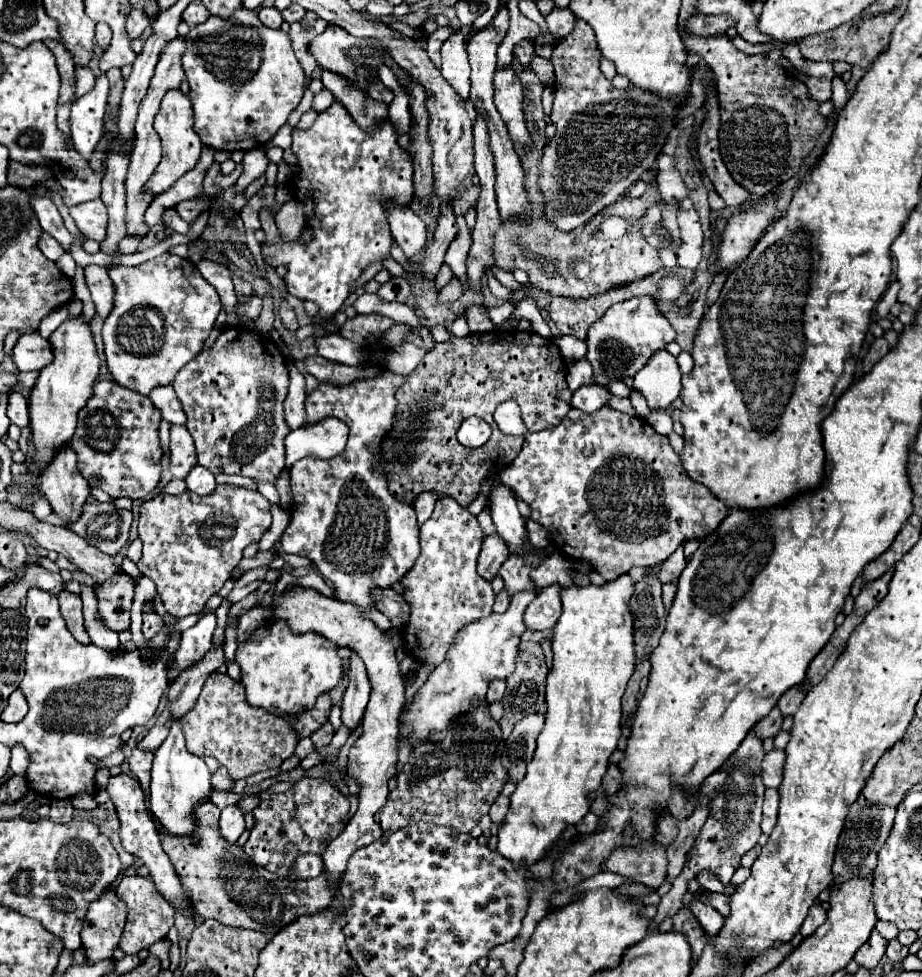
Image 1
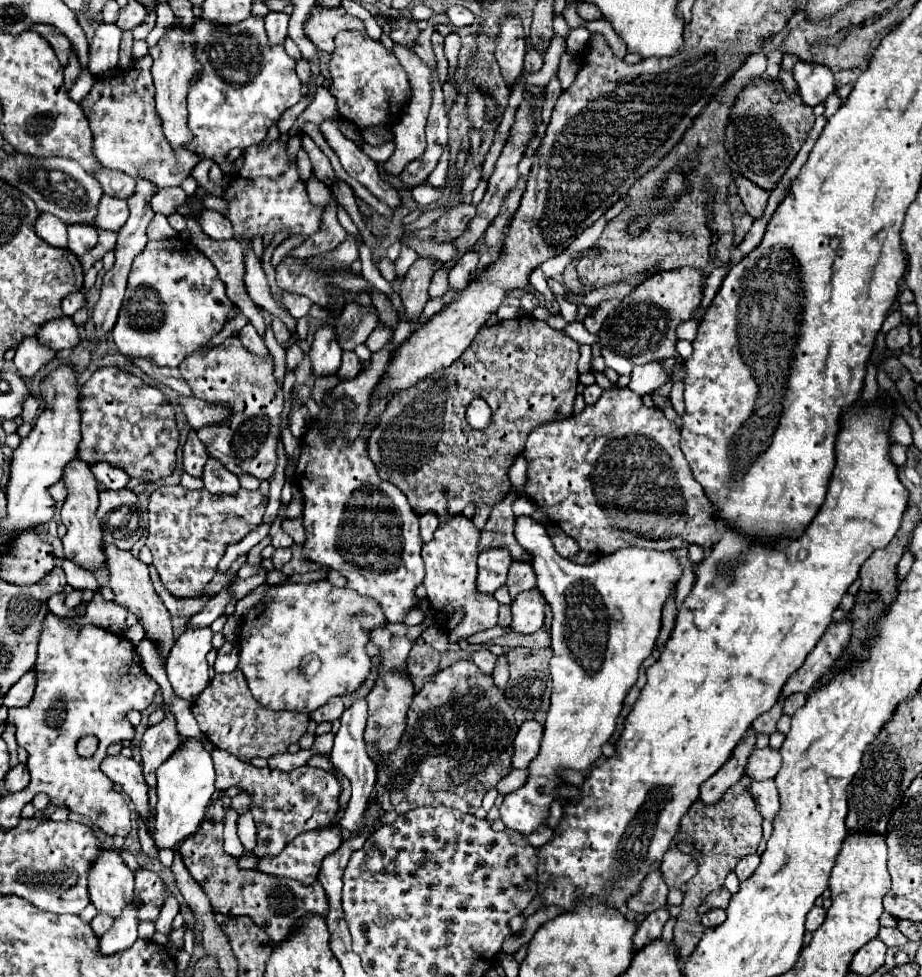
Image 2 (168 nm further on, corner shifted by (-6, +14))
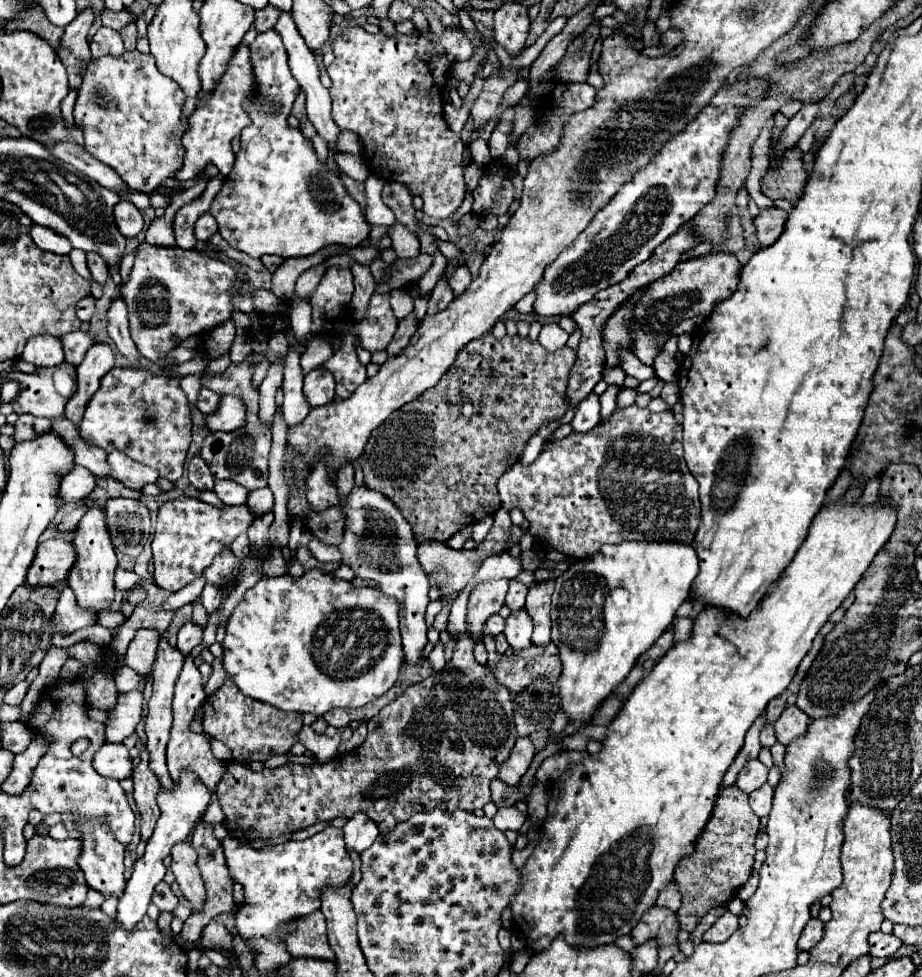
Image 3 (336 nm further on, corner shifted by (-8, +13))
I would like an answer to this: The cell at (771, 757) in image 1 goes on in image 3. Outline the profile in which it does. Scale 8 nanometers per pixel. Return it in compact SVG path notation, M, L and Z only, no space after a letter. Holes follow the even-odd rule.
M751 759L739 773L735 785L739 789L743 789L745 793L751 793L755 789L759 789L763 783L767 783L767 773L769 769L759 761L759 759Z

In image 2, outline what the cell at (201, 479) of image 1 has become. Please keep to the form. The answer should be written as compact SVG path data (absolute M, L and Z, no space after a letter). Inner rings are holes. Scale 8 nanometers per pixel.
M209 458L205 464L205 474L203 474L203 484L205 490L217 496L235 496L239 492L239 478L235 474L229 474L221 462L215 458Z

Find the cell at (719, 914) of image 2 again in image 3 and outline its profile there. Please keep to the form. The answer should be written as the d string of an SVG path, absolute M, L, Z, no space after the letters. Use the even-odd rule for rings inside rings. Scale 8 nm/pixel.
M723 913L703 935L703 941L713 941L713 943L721 943L725 939L729 939L735 931L737 931L739 923L737 923L737 915L733 913Z

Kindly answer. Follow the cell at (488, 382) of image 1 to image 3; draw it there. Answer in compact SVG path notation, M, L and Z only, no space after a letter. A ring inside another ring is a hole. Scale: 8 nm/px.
M485 333L483 337L479 337L475 341L469 341L459 351L457 361L453 363L453 367L443 375L443 379L435 387L427 389L425 393L421 393L417 399L413 399L411 403L403 405L401 409L393 411L371 433L371 437L369 437L367 445L365 445L363 457L361 457L361 467L363 467L363 473L365 473L367 487L371 487L375 491L381 491L383 495L387 495L401 509L403 517L411 523L417 541L425 541L425 539L447 541L453 533L457 533L465 525L473 525L479 519L487 517L487 515L493 515L501 507L501 499L499 499L499 493L497 493L497 481L499 481L499 477L509 467L513 467L519 461L519 457L521 457L527 441L541 429L541 425L551 423L551 421L559 421L565 415L565 411L567 411L567 397L563 395L563 391L567 391L567 379L569 379L573 363L575 363L575 351L573 349L563 347L563 349L559 349L555 353L549 353L539 341L531 341L529 337L519 337L519 335L511 337L511 335L505 335L503 339L495 339L491 333Z

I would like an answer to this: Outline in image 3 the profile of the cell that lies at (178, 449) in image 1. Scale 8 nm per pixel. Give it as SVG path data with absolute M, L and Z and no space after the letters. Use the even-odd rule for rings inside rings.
M197 453L191 461L189 461L189 481L195 489L203 491L203 489L213 489L213 479L211 479L211 471L207 471L207 463L203 463L203 457Z

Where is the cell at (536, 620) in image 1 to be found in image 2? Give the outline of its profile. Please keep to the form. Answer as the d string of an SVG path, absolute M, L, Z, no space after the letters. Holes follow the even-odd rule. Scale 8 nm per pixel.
M539 590L521 592L511 604L511 630L515 634L533 634L543 626L545 620L545 598Z

